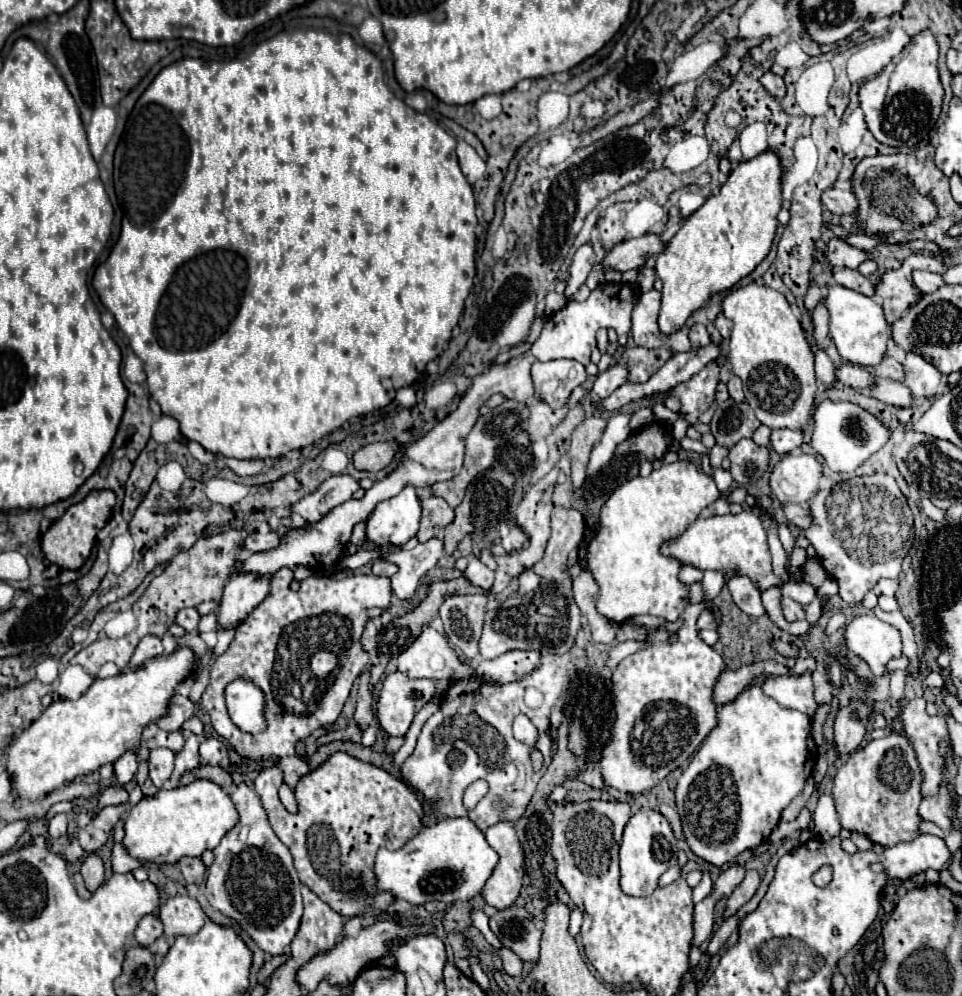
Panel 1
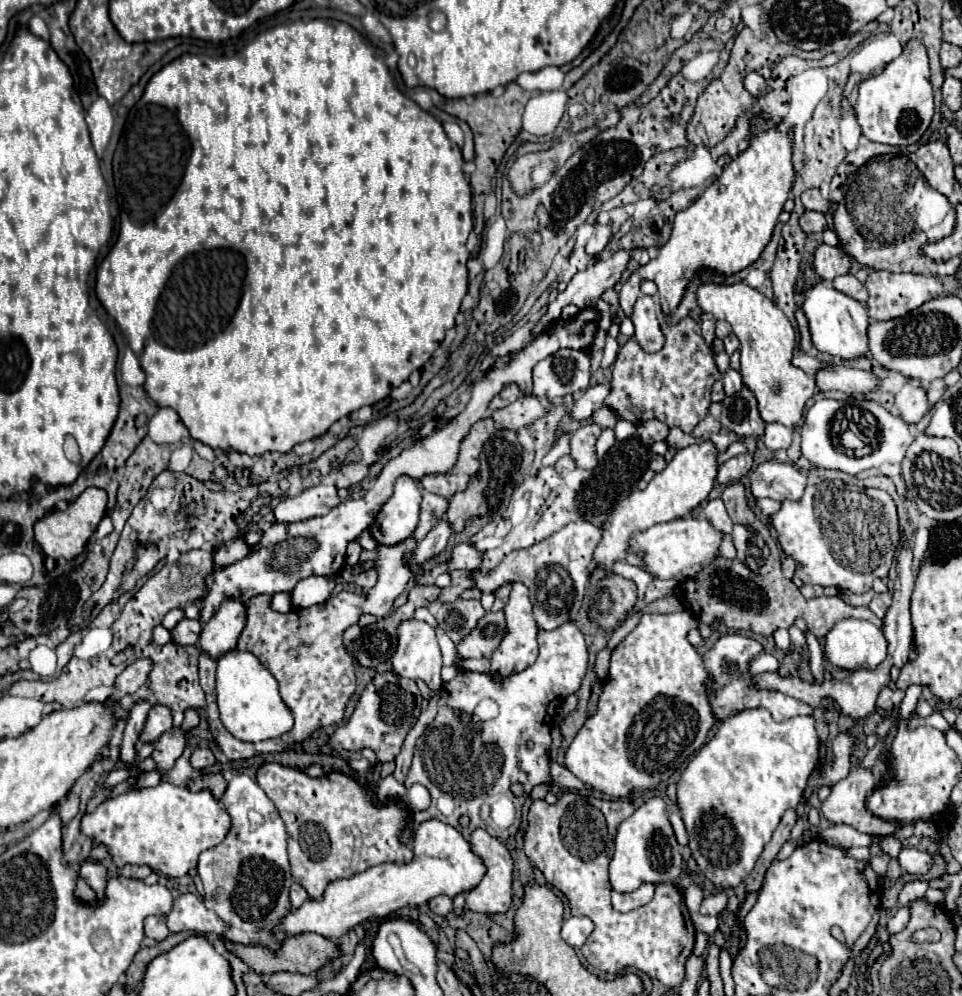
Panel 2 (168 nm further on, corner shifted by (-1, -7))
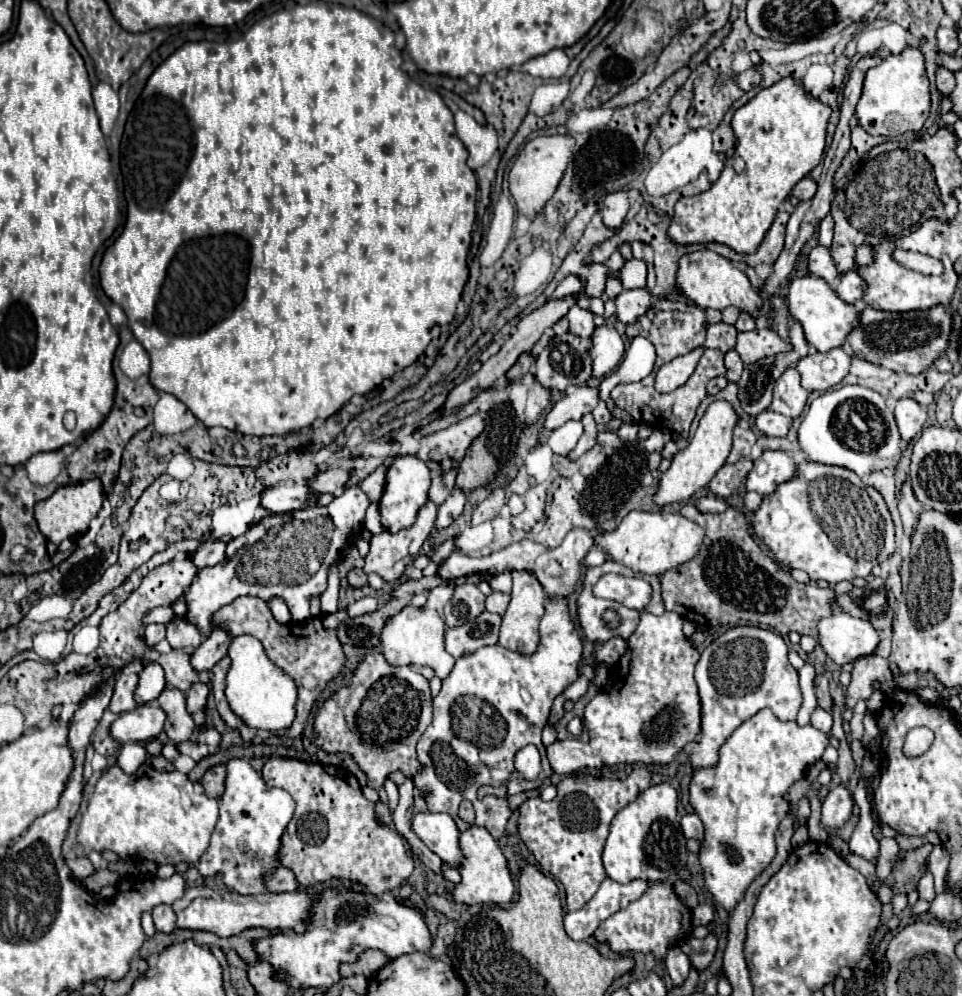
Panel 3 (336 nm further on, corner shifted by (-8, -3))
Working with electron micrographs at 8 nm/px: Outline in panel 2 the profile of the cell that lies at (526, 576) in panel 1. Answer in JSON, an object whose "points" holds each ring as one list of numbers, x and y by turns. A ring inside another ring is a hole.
{"points":[[515,582,511,596,505,604,505,620,507,620,507,636,501,640,499,648,493,652,491,658,491,672,493,676,499,678,509,678,515,672,523,672,537,660,537,630,535,630,535,620,531,614,531,600,529,600,529,590,525,584]]}

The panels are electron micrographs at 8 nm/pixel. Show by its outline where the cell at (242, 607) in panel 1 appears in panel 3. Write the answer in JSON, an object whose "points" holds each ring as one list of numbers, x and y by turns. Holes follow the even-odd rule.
{"points":[[220,628,212,630,212,634,194,650,194,654,190,658,192,668,196,672,208,672,218,660,222,660,228,654,226,648,230,646,230,640,232,638,224,630,220,630]]}

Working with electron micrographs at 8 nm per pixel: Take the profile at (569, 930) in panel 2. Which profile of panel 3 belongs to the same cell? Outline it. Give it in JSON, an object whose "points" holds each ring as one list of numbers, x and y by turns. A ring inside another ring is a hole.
{"points":[[606,878,600,890,594,894,594,898,590,898,580,910,566,912,564,916,566,934,572,940,588,940,596,932,602,920,606,920,620,908,626,908,626,904,638,900,638,896,642,896,646,888,648,884,644,880,632,880,628,884,620,884]]}

